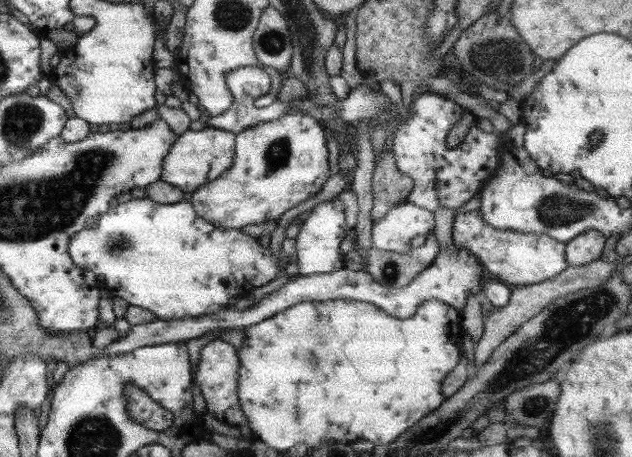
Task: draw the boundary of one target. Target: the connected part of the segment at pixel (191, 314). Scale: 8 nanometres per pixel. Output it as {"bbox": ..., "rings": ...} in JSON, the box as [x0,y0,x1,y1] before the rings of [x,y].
{"bbox":[68,196,279,320],"rings":[[[145,196],[142,199],[132,198],[129,201],[118,203],[115,209],[109,208],[108,212],[102,215],[102,218],[98,219],[94,227],[84,228],[78,231],[78,233],[75,233],[71,237],[68,253],[71,260],[78,267],[84,268],[96,276],[102,275],[105,281],[104,286],[112,297],[122,297],[122,299],[128,301],[129,305],[138,305],[138,307],[148,309],[148,311],[152,311],[156,315],[156,319],[158,320],[197,318],[198,316],[207,316],[216,313],[217,311],[226,309],[230,299],[249,295],[254,289],[269,284],[279,275],[277,257],[270,247],[265,248],[256,238],[243,233],[241,229],[214,227],[214,224],[204,221],[202,217],[198,217],[192,205],[184,199],[179,201],[179,203],[160,204]]]}

